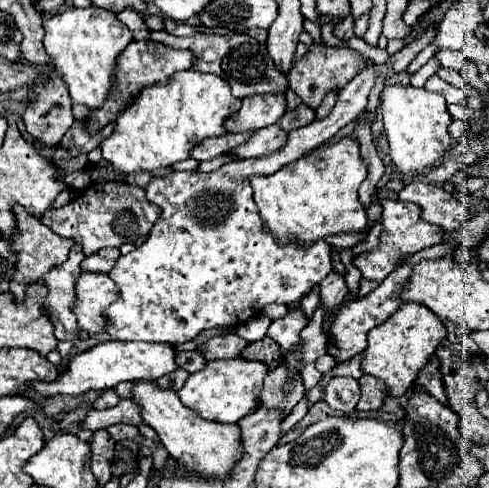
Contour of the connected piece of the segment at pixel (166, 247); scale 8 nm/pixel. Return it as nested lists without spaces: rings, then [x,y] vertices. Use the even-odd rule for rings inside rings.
[[[437,24],[427,26],[419,36],[405,40],[405,46],[387,58],[383,64],[367,64],[365,70],[361,70],[337,96],[337,104],[331,110],[331,114],[325,120],[313,120],[311,124],[291,130],[287,146],[279,150],[273,156],[261,156],[261,158],[247,158],[247,160],[235,160],[225,166],[221,166],[215,172],[171,172],[163,178],[151,178],[151,184],[147,186],[147,198],[149,202],[157,204],[161,208],[161,216],[155,222],[153,230],[149,232],[149,238],[137,246],[133,252],[121,256],[115,264],[115,268],[109,272],[111,280],[121,290],[121,302],[113,304],[109,310],[105,310],[109,318],[107,334],[111,334],[113,340],[143,340],[143,342],[165,342],[165,344],[185,344],[193,340],[199,332],[207,328],[217,326],[237,326],[243,324],[253,314],[261,312],[265,304],[289,304],[299,302],[315,284],[319,284],[329,272],[331,272],[331,244],[315,242],[311,248],[303,246],[279,246],[271,234],[263,234],[261,230],[261,218],[257,212],[257,206],[253,202],[251,194],[251,176],[271,176],[277,170],[281,170],[285,164],[299,160],[305,152],[317,148],[325,140],[333,138],[343,126],[353,122],[369,102],[369,92],[377,84],[377,78],[391,78],[395,74],[405,72],[405,68],[411,64],[411,60],[429,46],[439,28]]]

